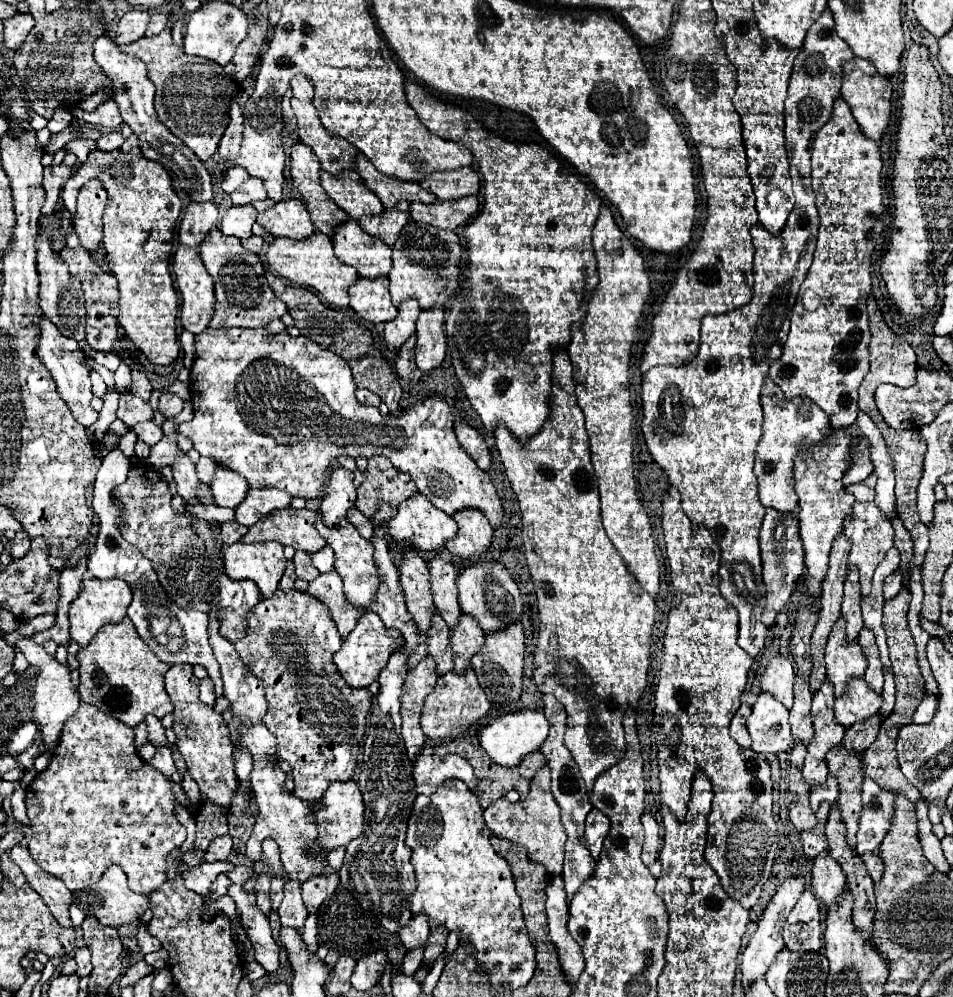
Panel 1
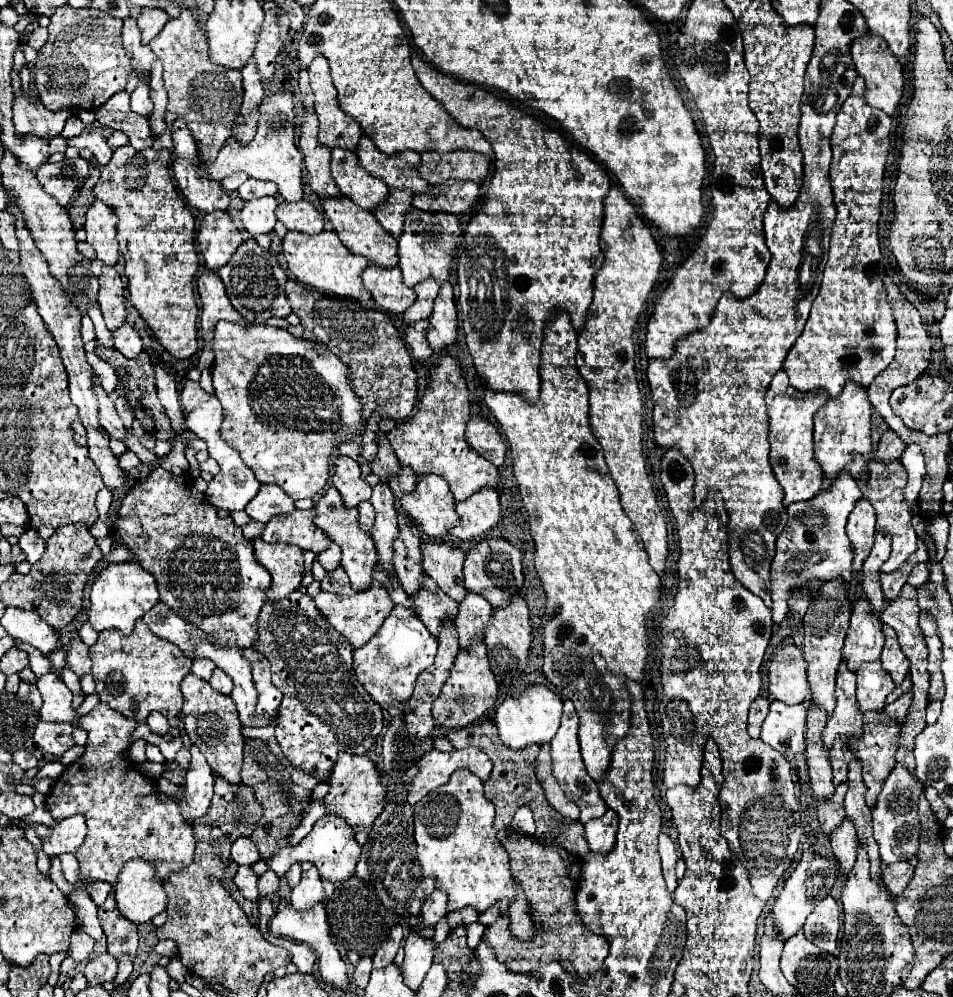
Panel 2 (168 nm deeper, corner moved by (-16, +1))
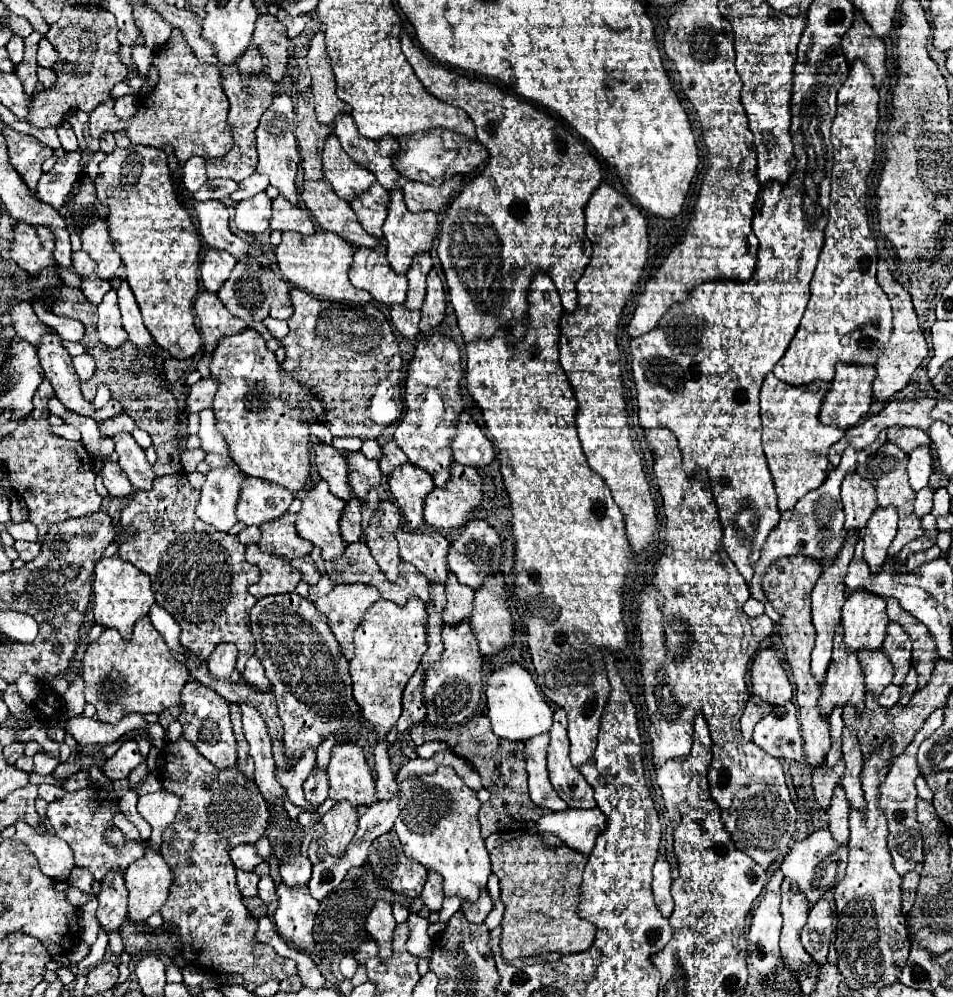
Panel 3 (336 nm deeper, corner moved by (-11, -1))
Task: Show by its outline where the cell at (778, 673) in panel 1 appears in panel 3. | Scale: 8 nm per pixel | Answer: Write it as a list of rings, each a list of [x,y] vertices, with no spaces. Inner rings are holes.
[[[765,649],[757,653],[751,667],[751,685],[753,693],[771,705],[783,705],[791,701],[793,687],[777,649]]]

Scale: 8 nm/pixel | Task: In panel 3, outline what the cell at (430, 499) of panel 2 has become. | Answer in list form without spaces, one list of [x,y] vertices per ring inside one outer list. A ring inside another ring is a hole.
[[[411,463],[397,467],[389,475],[389,489],[405,517],[405,523],[409,525],[409,529],[417,531],[417,529],[425,527],[423,501],[425,501],[427,493],[431,493],[433,487],[435,485],[431,481],[431,475]]]

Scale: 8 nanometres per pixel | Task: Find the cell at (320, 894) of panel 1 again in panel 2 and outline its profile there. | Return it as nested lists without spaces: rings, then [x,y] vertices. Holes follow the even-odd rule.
[[[324,815],[324,817],[320,817],[316,821],[314,829],[310,831],[308,837],[302,839],[300,845],[296,845],[296,847],[282,847],[276,855],[272,855],[268,859],[268,867],[282,877],[292,863],[310,861],[310,863],[314,863],[318,867],[322,879],[328,879],[332,883],[342,883],[344,879],[348,879],[354,873],[358,857],[360,857],[360,845],[354,839],[354,829],[342,817]]]

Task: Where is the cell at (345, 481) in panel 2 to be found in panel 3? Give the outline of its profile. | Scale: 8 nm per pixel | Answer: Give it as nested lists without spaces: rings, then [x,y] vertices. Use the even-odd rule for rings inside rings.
[[[317,443],[313,447],[315,453],[315,467],[319,475],[329,483],[331,493],[335,493],[339,499],[349,501],[351,499],[351,485],[349,485],[349,469],[347,461],[339,455],[339,451],[333,445]]]

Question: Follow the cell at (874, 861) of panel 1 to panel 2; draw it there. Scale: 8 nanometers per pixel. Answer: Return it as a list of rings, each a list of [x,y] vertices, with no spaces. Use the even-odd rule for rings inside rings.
[[[908,861],[892,863],[882,869],[882,879],[894,897],[902,895],[902,891],[906,889],[906,885],[912,877],[914,877],[914,867]]]

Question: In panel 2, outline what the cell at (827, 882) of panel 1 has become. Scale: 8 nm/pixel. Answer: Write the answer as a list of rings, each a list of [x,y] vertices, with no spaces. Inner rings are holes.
[[[844,817],[844,821],[840,823],[840,827],[836,827],[830,839],[832,839],[832,851],[836,859],[840,861],[840,869],[844,875],[848,875],[848,871],[852,871],[854,867],[856,849],[858,849],[858,837],[856,837],[856,829],[852,821]]]

